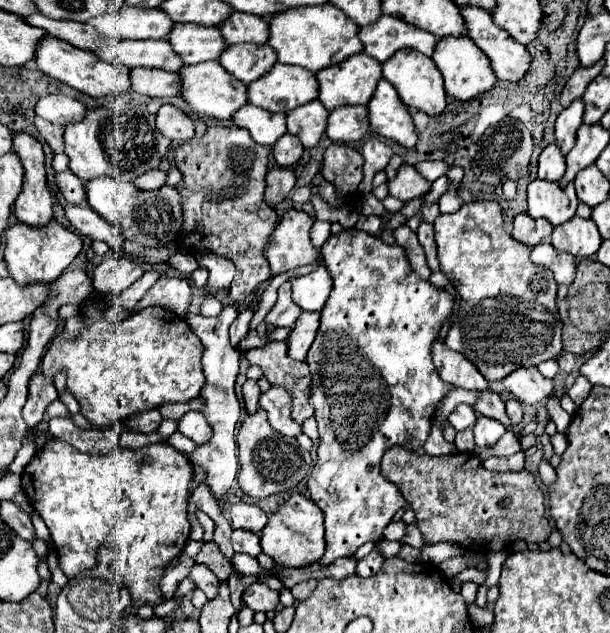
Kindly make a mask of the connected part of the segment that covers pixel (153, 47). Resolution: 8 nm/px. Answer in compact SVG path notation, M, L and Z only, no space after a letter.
M123 40L115 48L97 52L99 58L109 62L119 62L129 68L145 66L169 72L179 72L185 66L181 56L175 54L167 40Z

